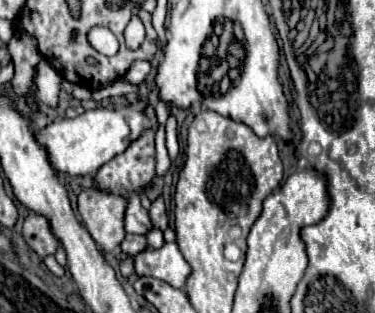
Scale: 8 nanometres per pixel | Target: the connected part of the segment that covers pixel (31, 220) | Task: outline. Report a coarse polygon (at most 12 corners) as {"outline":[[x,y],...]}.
{"outline":[[41,214],[23,224],[25,242],[43,258],[55,254],[57,238]]}

